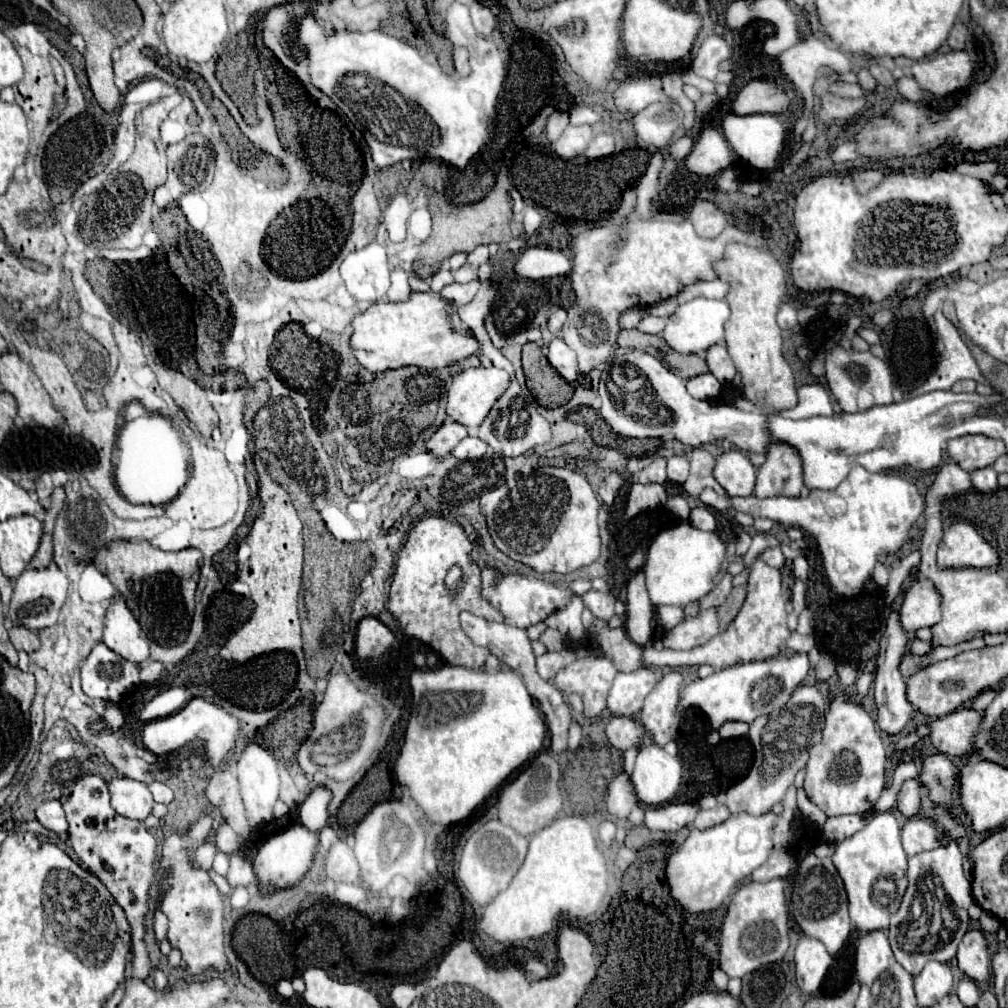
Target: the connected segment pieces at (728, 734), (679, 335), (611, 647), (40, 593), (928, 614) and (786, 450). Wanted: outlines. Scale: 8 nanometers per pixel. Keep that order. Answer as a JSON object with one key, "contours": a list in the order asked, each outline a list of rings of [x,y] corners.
{"contours":[[[[725,722],[721,728],[719,728],[719,736],[723,740],[729,740],[729,738],[741,738],[749,732],[749,724],[745,722]]],[[[695,298],[691,302],[681,304],[673,316],[667,320],[663,330],[665,342],[681,354],[701,354],[707,352],[713,344],[723,344],[723,324],[729,318],[729,306],[725,300],[709,300],[709,298]]],[[[595,620],[595,626],[591,628],[591,632],[597,634],[593,638],[593,642],[601,646],[601,650],[617,666],[617,670],[629,672],[629,670],[635,670],[635,668],[643,666],[641,664],[641,650],[643,648],[627,638],[625,628],[609,630],[605,622]]],[[[51,562],[47,568],[43,570],[35,570],[29,568],[25,570],[17,580],[15,580],[15,588],[13,588],[13,596],[11,596],[11,604],[9,604],[9,612],[7,618],[17,624],[17,626],[25,626],[39,636],[39,631],[47,626],[53,626],[57,622],[59,610],[67,598],[67,576],[57,568],[55,562]]],[[[919,576],[919,580],[907,588],[899,614],[907,632],[917,632],[919,628],[931,628],[937,624],[941,620],[941,594],[935,584],[925,576]]],[[[773,444],[767,452],[767,462],[757,470],[755,496],[799,496],[803,488],[801,458],[787,444]]]]}

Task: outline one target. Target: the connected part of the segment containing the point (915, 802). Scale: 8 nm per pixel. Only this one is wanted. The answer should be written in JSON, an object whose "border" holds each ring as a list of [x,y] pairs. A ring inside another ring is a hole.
{"border":[[[907,780],[899,794],[897,794],[897,810],[905,818],[913,818],[921,810],[921,800],[919,800],[919,786],[917,780]]]}

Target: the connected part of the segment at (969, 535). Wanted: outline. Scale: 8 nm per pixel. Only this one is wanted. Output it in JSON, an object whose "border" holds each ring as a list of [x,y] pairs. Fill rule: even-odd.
{"border":[[[957,522],[945,530],[937,550],[939,568],[993,568],[997,564],[997,552],[969,522]]]}

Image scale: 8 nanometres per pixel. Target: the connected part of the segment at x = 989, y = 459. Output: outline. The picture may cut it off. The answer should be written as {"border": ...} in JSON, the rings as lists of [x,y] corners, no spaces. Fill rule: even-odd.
{"border":[[[961,436],[949,440],[947,446],[949,456],[967,472],[977,468],[991,466],[999,456],[1005,454],[1005,444],[1001,440],[993,440],[987,436]]]}

